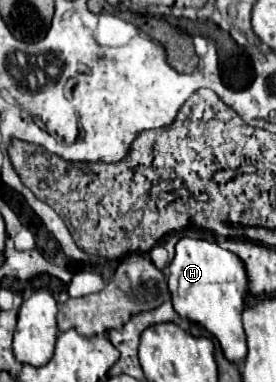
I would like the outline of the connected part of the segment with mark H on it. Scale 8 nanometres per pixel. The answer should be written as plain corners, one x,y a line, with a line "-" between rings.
191,237
179,239
175,251
175,259
169,265
169,291
175,311
207,329
219,341
229,361
243,361
247,343
241,313
247,295
247,273
241,259
217,243

